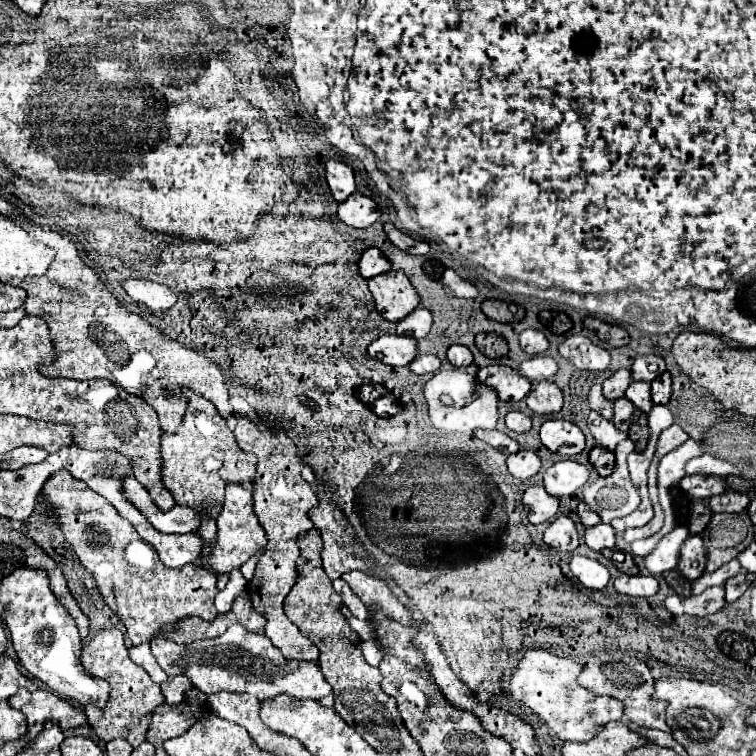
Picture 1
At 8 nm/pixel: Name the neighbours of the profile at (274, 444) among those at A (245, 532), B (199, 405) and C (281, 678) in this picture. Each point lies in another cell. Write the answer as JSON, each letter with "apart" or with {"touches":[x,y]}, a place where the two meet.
{"A":{"touches":[257,520]},"B":{"touches":[247,451]},"C":{"touches":[282,653]}}

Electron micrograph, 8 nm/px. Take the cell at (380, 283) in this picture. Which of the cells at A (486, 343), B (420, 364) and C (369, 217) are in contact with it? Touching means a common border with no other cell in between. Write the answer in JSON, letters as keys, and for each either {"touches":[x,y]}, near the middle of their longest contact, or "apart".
{"A":"apart","B":"apart","C":"apart"}

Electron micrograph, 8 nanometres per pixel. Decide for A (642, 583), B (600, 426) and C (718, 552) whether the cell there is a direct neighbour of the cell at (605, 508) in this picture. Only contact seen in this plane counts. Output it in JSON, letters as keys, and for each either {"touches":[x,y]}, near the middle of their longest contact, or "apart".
{"A":"apart","B":{"touches":[620,442]},"C":"apart"}

